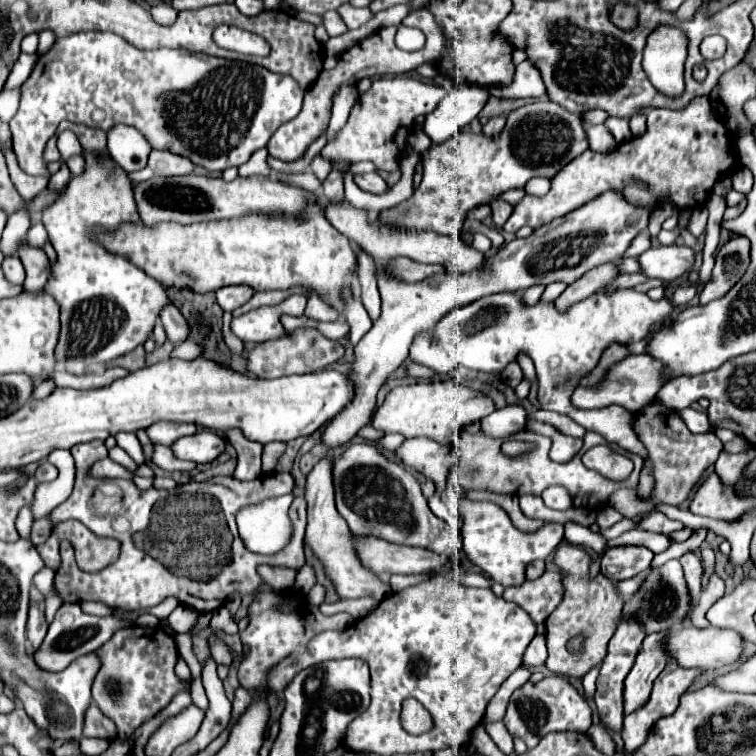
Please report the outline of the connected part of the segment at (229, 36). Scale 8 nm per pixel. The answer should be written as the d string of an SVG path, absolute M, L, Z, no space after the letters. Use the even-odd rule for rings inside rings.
M217 25L213 31L213 41L223 49L243 55L269 55L269 43L263 37L233 25Z

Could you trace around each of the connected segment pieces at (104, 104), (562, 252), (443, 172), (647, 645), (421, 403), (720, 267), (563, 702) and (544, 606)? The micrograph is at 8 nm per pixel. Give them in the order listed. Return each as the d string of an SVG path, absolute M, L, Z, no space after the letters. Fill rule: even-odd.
M73 33L61 37L55 45L37 59L33 73L23 83L23 95L17 115L11 119L13 149L23 171L29 175L45 175L49 171L43 161L43 147L55 133L57 125L67 119L97 129L111 129L117 123L133 125L149 139L153 149L169 149L173 153L189 157L195 165L209 171L223 171L227 167L243 165L253 151L267 145L275 129L297 117L303 103L303 91L299 83L289 75L271 73L265 67L257 67L243 61L219 59L203 53L155 49L139 51L129 45L123 37L113 33Z
M609 189L597 195L593 201L581 205L581 209L573 209L571 213L547 225L541 225L529 237L513 239L511 243L503 245L503 249L497 251L495 257L487 259L487 265L485 269L481 269L481 273L469 273L461 277L441 273L421 283L403 283L387 277L383 267L379 267L377 281L381 293L381 315L355 345L355 361L351 365L351 371L347 373L353 385L353 397L333 417L333 421L327 423L321 435L321 443L329 449L341 447L351 441L361 427L369 423L375 411L375 397L379 387L407 359L413 337L421 331L431 329L445 313L455 307L469 305L491 293L525 291L533 285L549 285L553 281L563 281L569 285L583 277L589 269L621 257L633 237L647 227L649 211L649 205L639 207L635 203L629 203L621 191Z
M553 101L531 103L515 109L507 117L501 135L489 139L483 133L459 133L453 139L431 147L423 155L423 181L413 195L379 213L383 223L405 231L435 231L439 235L461 235L461 219L477 205L487 203L493 195L525 187L531 177L551 179L559 167L569 163L587 149L587 137L581 127L581 115L553 105Z
M653 633L647 635L643 641L643 647L635 659L633 669L629 671L629 675L625 677L625 689L623 689L623 709L625 715L637 711L639 707L643 707L651 695L651 687L655 677L665 669L667 665L667 657L663 655L665 651L659 649L659 641L665 633Z
M455 379L435 383L399 385L387 393L383 405L375 411L371 425L383 433L401 433L403 437L429 437L443 447L451 447L459 431L475 421L481 421L495 411L495 403L489 395L459 385Z
M743 235L731 237L717 253L711 279L701 291L701 305L721 299L749 267L749 239Z
M551 675L541 679L539 683L525 683L519 687L507 705L507 713L503 717L507 731L513 737L525 741L527 749L533 749L537 741L551 731L587 731L591 727L591 707L585 697L569 683L567 677Z
M545 571L535 581L525 581L519 587L505 589L505 601L513 601L523 607L535 623L543 623L545 617L561 603L563 599L563 575L559 571Z

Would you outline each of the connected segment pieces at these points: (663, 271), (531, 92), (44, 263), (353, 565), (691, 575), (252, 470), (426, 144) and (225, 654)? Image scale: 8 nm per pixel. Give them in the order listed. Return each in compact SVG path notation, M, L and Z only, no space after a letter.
M659 245L651 247L649 251L641 253L637 257L641 265L641 273L649 279L661 279L661 281L673 281L683 277L695 259L695 251L685 245Z
M523 61L517 65L513 85L509 89L489 89L493 97L499 99L517 99L517 97L541 97L545 95L545 83L541 79L539 69L533 61Z
M25 241L25 245L21 245L21 257L19 259L27 271L23 291L25 293L43 293L45 285L51 277L51 263L49 263L45 251L33 249Z
M323 457L313 471L307 475L305 485L305 501L307 501L307 535L305 543L315 551L315 555L323 561L329 579L335 583L337 593L343 599L353 597L373 597L377 601L391 595L389 583L379 579L375 573L361 567L357 561L357 555L353 553L351 545L351 531L345 523L345 519L335 509L335 489L333 489L333 459Z
M687 553L681 557L681 565L689 591L693 593L693 599L697 599L701 591L701 559L695 553Z
M227 431L227 441L237 449L237 469L235 479L239 481L253 481L261 477L261 453L263 445L257 441L249 441L241 435L241 431Z
M413 131L407 137L408 146L417 153L423 153L431 147L431 139L423 131Z
M215 635L209 637L209 649L211 649L211 657L215 659L217 665L223 665L223 661L227 661L227 665L231 665L231 653L229 647Z

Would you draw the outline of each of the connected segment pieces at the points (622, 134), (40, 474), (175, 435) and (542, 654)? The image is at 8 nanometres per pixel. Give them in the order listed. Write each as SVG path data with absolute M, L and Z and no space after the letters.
M609 117L605 121L605 127L611 131L617 143L629 141L629 117Z
M43 461L39 467L37 467L37 471L35 471L35 477L37 477L37 481L41 483L41 481L53 481L53 479L57 479L57 467L55 465L51 465L49 461Z
M157 423L157 425L151 425L145 433L153 445L167 445L169 447L177 439L197 433L197 427L193 423Z
M537 635L533 637L533 641L529 643L529 647L523 653L523 667L531 669L531 667L539 667L545 663L547 657L547 647L545 647L545 637Z

